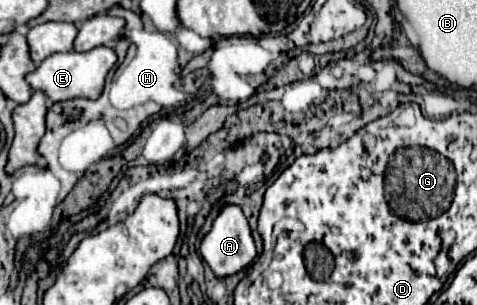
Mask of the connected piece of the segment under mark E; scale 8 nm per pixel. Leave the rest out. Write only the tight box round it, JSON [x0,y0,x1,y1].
[26,47,116,103]

